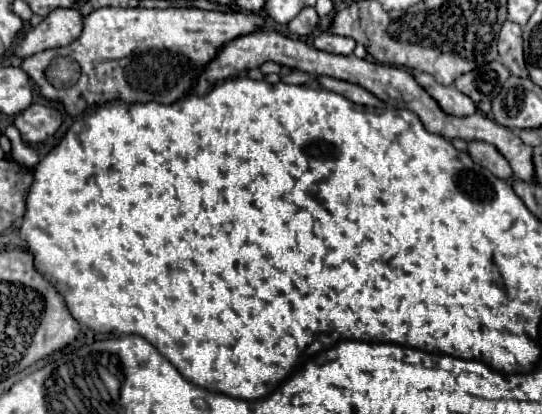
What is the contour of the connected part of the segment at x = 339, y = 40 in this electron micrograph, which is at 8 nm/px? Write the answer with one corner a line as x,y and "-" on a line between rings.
323,32
313,40
313,46
319,50
325,50
325,52
331,52
331,54
345,54
347,56
347,54
353,54
357,44
353,38

